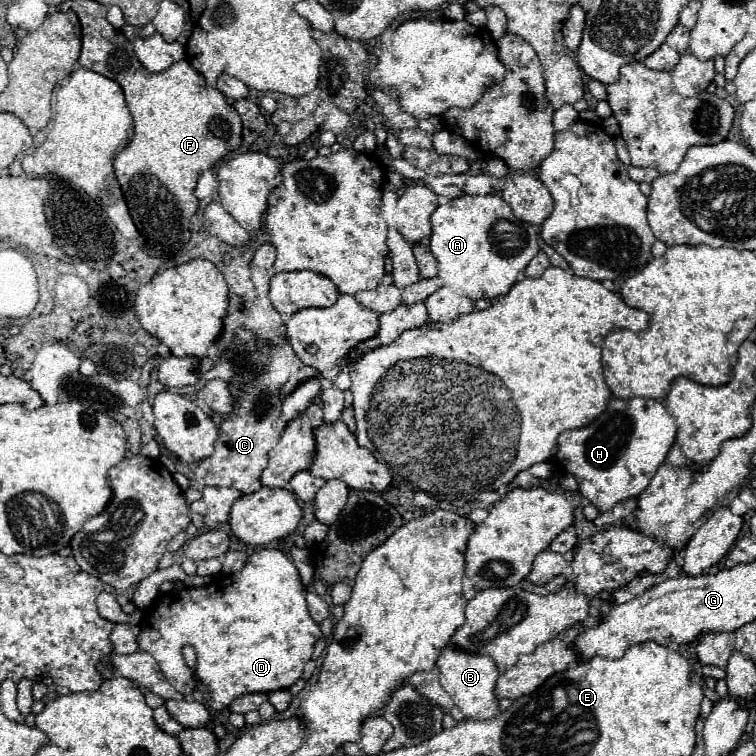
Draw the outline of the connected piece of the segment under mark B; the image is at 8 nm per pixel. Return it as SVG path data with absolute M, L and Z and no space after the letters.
M450 644L440 652L436 668L440 672L442 688L452 696L454 704L464 712L466 718L488 720L498 712L496 698L494 698L494 682L500 674L500 668L496 668L496 662L492 660L492 656L464 652L458 646Z

